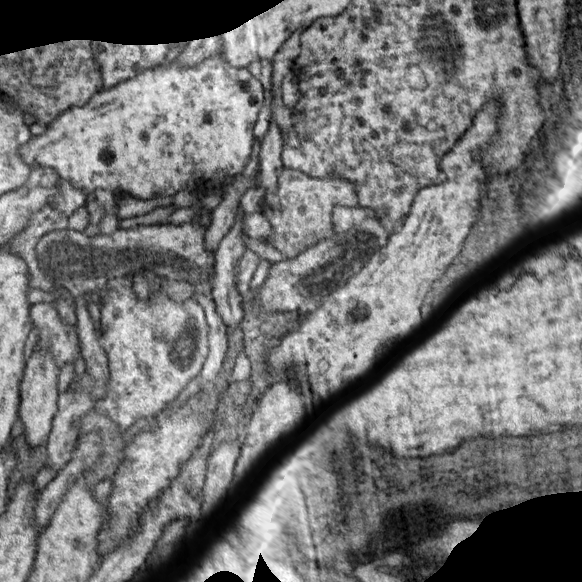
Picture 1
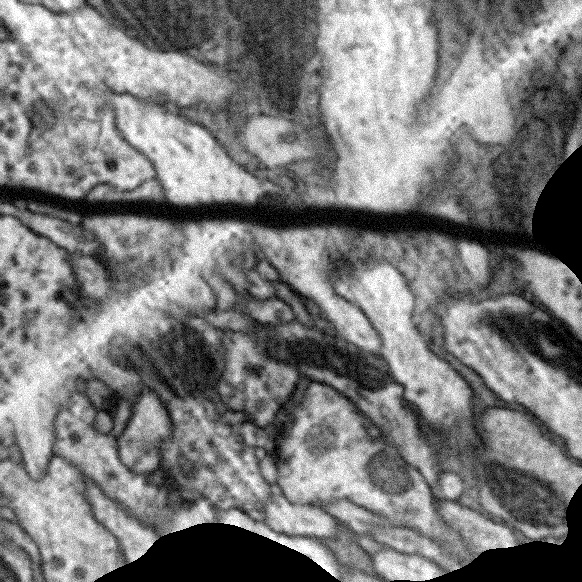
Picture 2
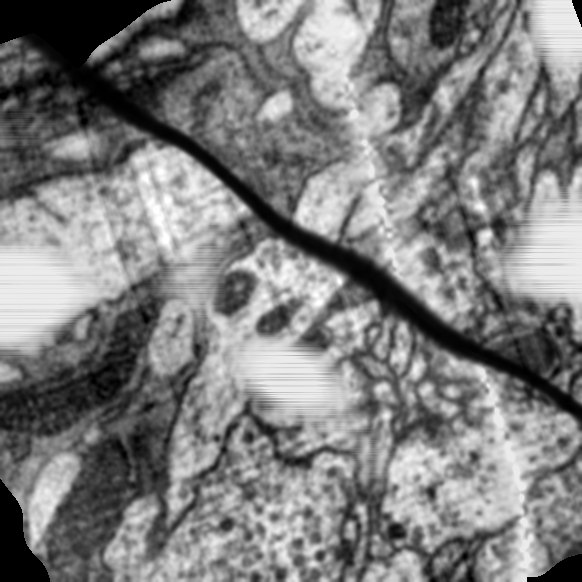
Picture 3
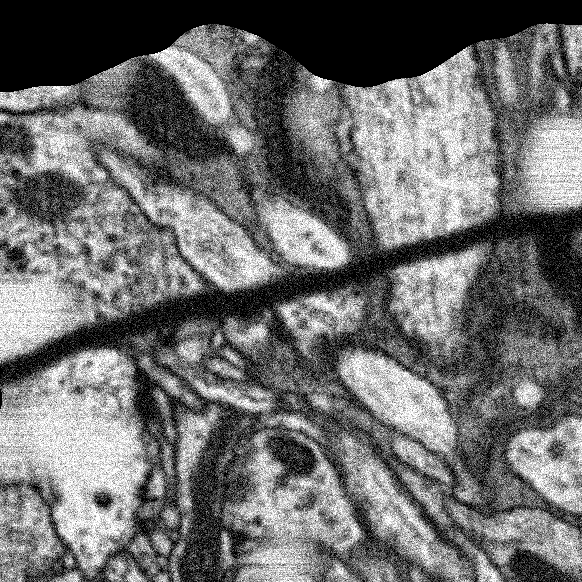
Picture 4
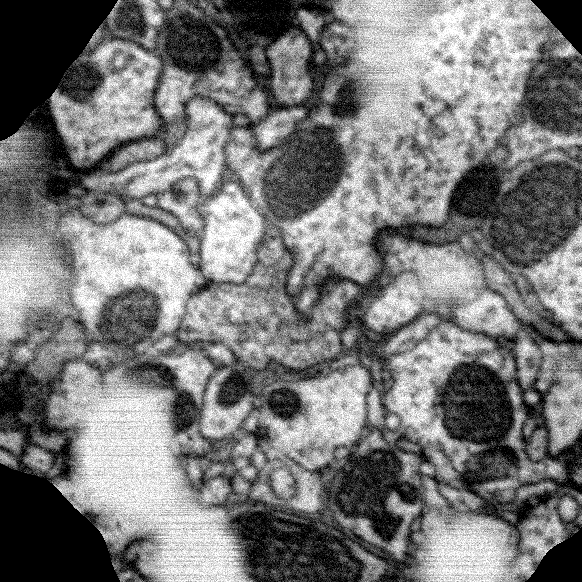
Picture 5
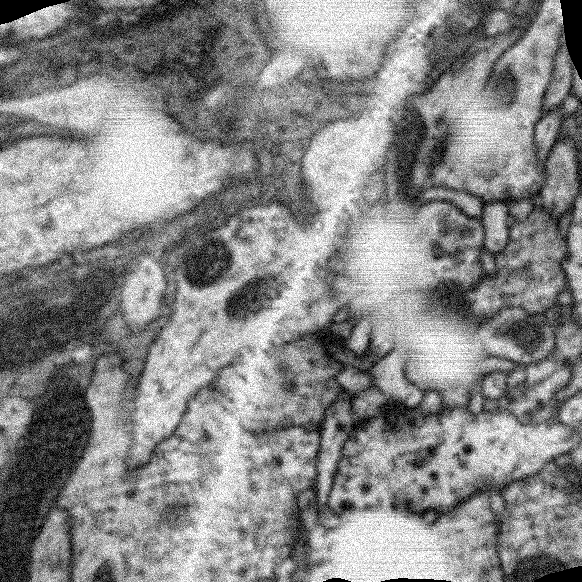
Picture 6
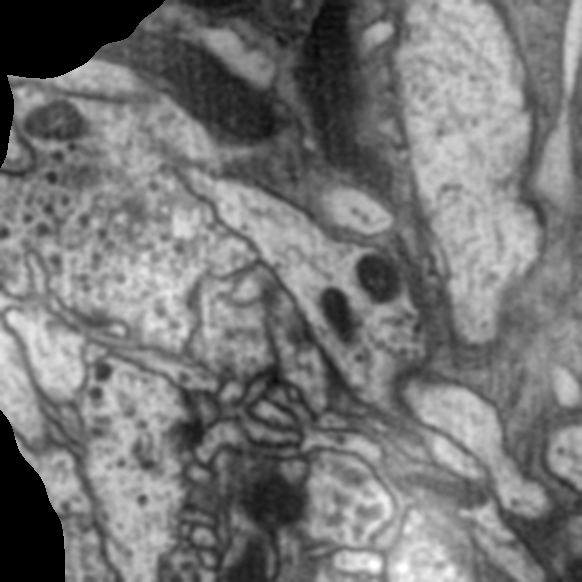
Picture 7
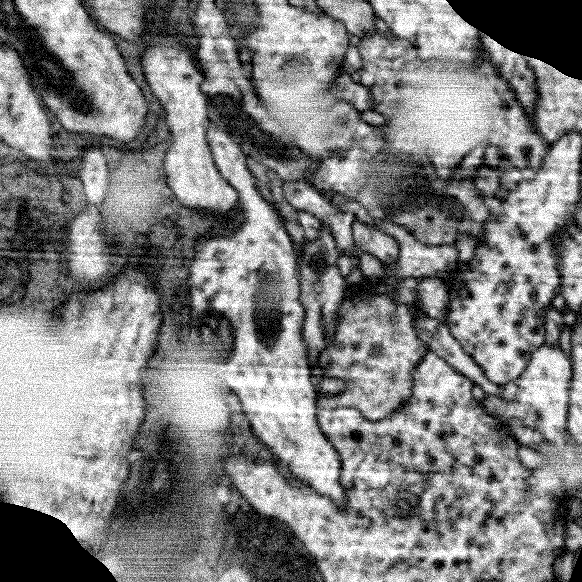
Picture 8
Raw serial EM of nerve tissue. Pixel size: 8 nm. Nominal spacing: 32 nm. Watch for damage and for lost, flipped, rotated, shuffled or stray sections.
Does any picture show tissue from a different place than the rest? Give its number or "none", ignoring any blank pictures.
5

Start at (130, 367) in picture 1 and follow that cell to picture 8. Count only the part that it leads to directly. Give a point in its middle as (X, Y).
(339, 144)

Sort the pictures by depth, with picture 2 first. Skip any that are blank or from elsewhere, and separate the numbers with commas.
2, 8, 6, 7, 3, 1, 4

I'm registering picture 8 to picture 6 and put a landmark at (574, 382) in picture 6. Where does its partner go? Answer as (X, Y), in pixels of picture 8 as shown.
(526, 110)

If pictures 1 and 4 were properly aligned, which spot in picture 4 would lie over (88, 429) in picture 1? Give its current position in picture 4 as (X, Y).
(361, 570)

